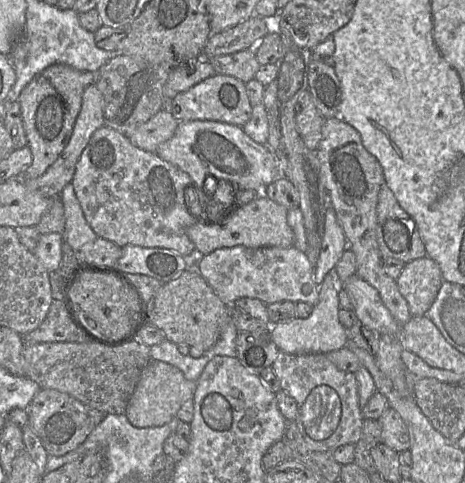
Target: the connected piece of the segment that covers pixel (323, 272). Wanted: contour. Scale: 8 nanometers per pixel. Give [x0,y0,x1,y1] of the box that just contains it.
[313,204,348,286]

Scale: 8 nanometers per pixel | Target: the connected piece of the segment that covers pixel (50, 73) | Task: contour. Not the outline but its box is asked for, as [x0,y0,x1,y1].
[18,64,97,178]

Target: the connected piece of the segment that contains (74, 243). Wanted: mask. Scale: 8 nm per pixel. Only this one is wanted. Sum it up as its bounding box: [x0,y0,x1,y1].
[59,182,97,252]

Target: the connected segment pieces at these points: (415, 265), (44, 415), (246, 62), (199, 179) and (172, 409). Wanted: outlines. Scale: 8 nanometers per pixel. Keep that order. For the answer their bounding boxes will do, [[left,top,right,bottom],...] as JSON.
[[396,255,444,316],[28,388,107,456],[208,49,260,83],[156,121,281,190],[124,359,196,428]]

